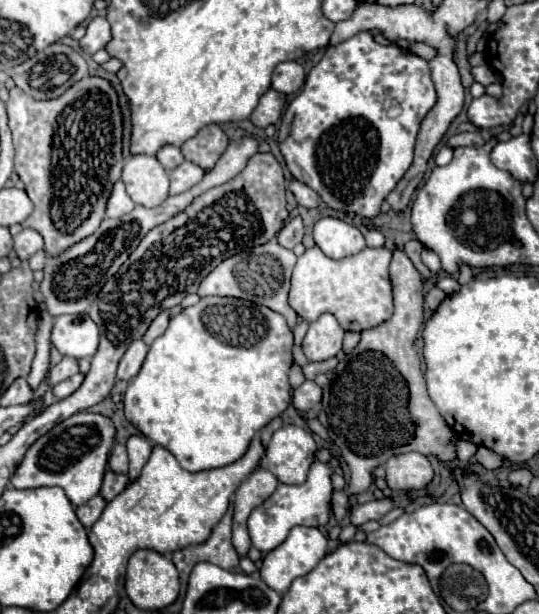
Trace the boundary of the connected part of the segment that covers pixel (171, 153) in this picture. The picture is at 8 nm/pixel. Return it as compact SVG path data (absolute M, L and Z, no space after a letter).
M163 146L159 152L157 152L157 160L163 164L163 168L167 172L175 170L181 162L183 162L183 154L177 146Z

